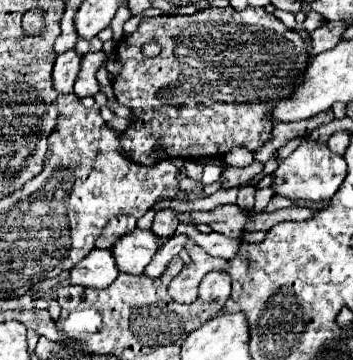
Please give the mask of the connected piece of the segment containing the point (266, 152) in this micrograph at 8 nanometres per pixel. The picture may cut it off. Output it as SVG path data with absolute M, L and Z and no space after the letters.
M331 110L327 112L321 112L309 120L299 120L299 122L277 122L273 126L273 134L271 134L271 140L255 152L255 160L261 160L261 162L267 162L283 144L287 144L289 140L297 138L297 136L303 136L311 130L315 130L317 126L321 124L327 124L327 122L333 122L335 116Z

